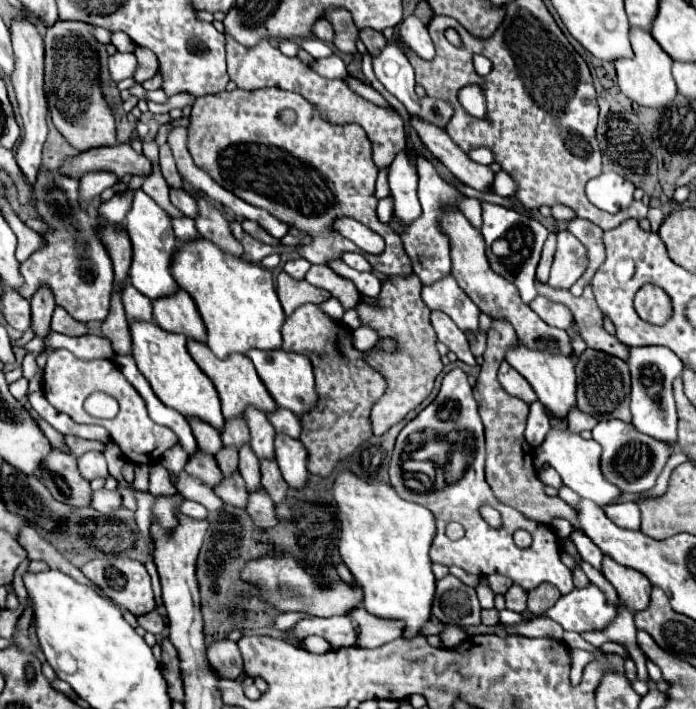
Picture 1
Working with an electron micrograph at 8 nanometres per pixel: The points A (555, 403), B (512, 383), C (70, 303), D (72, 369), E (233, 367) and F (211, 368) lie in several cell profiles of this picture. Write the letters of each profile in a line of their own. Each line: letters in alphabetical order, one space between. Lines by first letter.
A
B
C
D
E F

